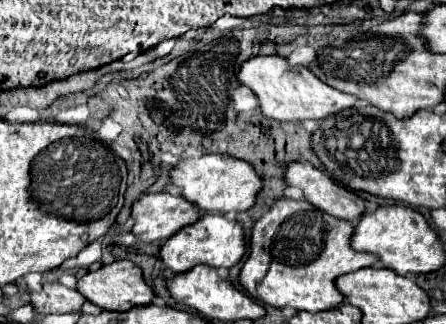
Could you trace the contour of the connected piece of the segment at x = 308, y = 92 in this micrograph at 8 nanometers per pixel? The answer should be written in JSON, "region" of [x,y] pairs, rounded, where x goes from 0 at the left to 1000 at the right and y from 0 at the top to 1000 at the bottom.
{"region":[[[574,173],[543,198],[534,222],[534,253],[574,284],[583,309],[587,352],[628,377],[677,377],[677,370],[722,370],[740,352],[758,352],[780,333],[798,333],[798,302],[722,253],[686,204],[650,204],[632,173]]]}

